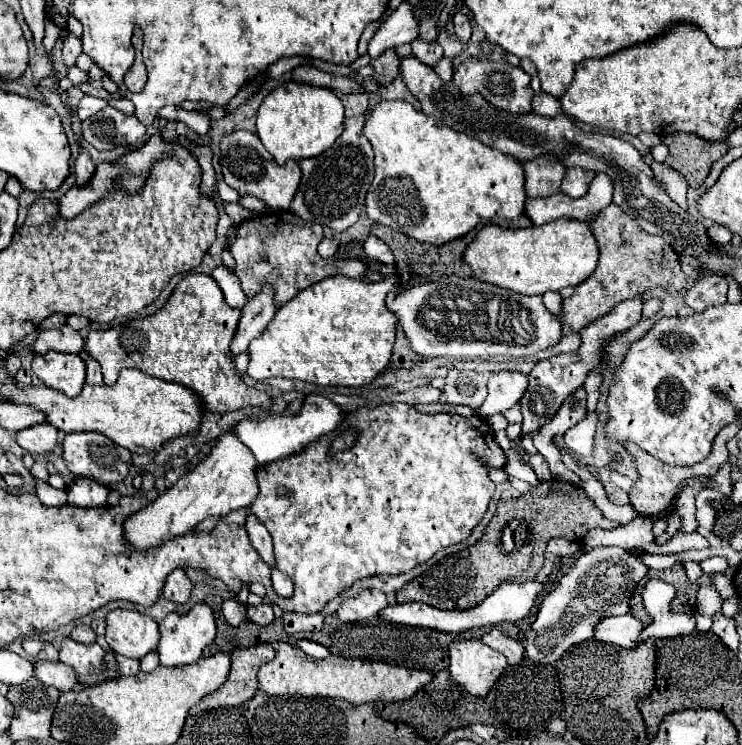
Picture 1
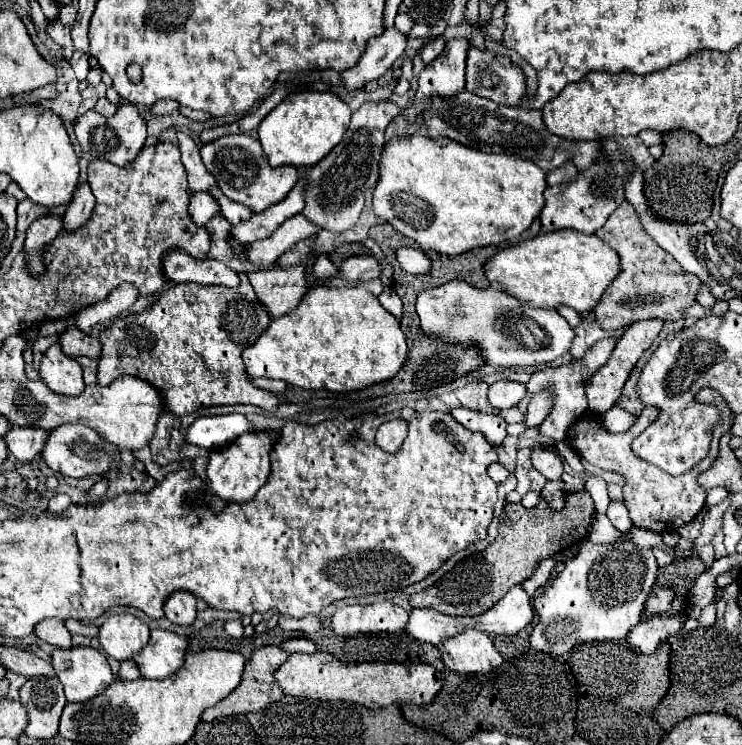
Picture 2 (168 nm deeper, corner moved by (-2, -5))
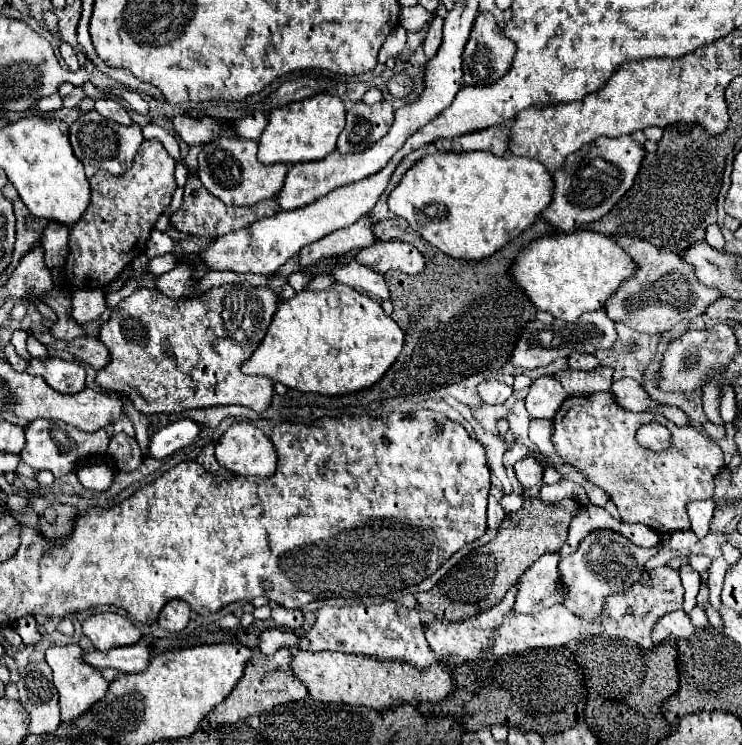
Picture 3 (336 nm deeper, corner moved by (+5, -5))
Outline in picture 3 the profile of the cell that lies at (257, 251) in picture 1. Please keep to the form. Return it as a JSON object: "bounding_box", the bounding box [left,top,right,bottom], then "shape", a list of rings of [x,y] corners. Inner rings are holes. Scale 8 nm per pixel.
{"bounding_box":[356,239,424,273],"shape":[[[398,239],[376,241],[374,245],[360,249],[356,261],[378,273],[386,273],[390,269],[398,269],[402,273],[420,273],[424,269],[424,257],[420,251],[414,245]]]}

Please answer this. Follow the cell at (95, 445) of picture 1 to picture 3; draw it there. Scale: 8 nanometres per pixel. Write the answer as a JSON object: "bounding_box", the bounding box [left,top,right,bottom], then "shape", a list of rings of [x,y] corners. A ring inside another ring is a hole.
{"bounding_box":[20,419,110,477],"shape":[[[36,419],[30,425],[26,425],[24,433],[26,433],[26,445],[20,451],[20,459],[36,471],[40,471],[40,469],[52,471],[54,477],[72,473],[76,469],[78,461],[104,455],[108,449],[108,443],[110,443],[106,429],[98,429],[98,431],[90,433],[90,431],[80,431],[76,427],[70,427],[62,421],[52,421],[52,419]]]}

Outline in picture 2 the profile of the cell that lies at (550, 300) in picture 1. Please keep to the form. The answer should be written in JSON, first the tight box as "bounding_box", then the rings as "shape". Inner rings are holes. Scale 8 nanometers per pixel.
{"bounding_box":[556,305,581,329],"shape":[[[560,305],[556,310],[562,317],[567,320],[573,329],[581,322],[577,312],[570,307]]]}

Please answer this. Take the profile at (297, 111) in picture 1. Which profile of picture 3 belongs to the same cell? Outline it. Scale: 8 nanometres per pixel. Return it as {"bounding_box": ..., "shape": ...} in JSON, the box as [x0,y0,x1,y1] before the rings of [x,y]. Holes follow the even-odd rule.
{"bounding_box":[258,93,346,165],"shape":[[[318,93],[314,97],[284,105],[282,109],[274,109],[270,113],[268,127],[260,137],[260,151],[258,161],[264,165],[272,163],[302,163],[302,161],[318,161],[330,155],[336,149],[336,139],[344,129],[346,109],[340,97],[330,93]]]}

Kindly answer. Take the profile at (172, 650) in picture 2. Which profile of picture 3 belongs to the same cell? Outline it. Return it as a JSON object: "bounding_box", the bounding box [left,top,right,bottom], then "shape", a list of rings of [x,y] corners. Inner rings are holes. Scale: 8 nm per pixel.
{"bounding_box":[84,637,152,673],"shape":[[[144,637],[142,641],[138,641],[136,645],[130,647],[114,647],[110,651],[90,651],[84,653],[84,661],[96,669],[104,669],[104,667],[112,667],[124,673],[140,673],[144,669],[144,665],[148,665],[152,657],[152,647],[150,647],[150,639]]]}

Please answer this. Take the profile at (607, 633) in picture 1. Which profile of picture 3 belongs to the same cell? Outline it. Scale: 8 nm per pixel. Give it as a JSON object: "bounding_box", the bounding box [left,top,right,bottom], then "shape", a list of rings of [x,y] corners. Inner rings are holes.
{"bounding_box":[654,611,696,643],"shape":[[[674,611],[668,613],[666,617],[662,617],[658,621],[658,625],[654,627],[654,641],[660,643],[664,639],[686,639],[696,631],[696,627],[692,625],[690,617],[686,611]]]}

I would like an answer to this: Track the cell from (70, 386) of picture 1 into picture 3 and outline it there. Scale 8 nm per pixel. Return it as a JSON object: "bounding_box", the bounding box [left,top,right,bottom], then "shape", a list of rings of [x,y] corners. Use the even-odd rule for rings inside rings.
{"bounding_box":[26,357,86,393],"shape":[[[56,357],[30,359],[26,371],[40,375],[58,393],[78,393],[86,387],[86,371],[76,361],[62,361]]]}

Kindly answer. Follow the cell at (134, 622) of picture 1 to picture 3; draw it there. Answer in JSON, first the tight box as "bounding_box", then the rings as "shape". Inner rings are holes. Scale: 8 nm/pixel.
{"bounding_box":[82,613,142,649],"shape":[[[96,613],[82,621],[82,633],[92,641],[96,649],[112,649],[122,645],[134,645],[142,639],[142,633],[130,619],[118,613]]]}

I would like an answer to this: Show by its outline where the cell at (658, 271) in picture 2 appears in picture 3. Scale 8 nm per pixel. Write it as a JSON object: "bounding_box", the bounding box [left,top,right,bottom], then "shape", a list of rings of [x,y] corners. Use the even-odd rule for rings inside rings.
{"bounding_box":[606,235,724,333],"shape":[[[618,235],[612,239],[622,249],[626,249],[626,253],[638,265],[638,273],[626,281],[618,293],[614,293],[610,303],[606,303],[606,313],[610,313],[612,321],[624,323],[626,327],[642,333],[664,333],[682,321],[690,321],[702,315],[710,303],[724,297],[718,289],[702,285],[694,273],[694,267],[680,255],[670,253],[668,249],[656,249],[650,243],[632,237]]]}

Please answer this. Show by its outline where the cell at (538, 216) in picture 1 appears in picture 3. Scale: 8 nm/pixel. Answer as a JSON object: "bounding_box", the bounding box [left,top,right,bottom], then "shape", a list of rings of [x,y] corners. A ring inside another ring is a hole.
{"bounding_box":[542,135,646,233],"shape":[[[622,135],[616,139],[600,137],[584,147],[590,149],[568,155],[562,169],[554,173],[554,199],[552,205],[548,205],[542,213],[546,221],[558,225],[558,229],[562,229],[564,233],[578,229],[578,225],[586,225],[590,221],[598,221],[598,217],[604,217],[630,189],[640,169],[642,157],[646,155],[646,149],[630,135]]]}

